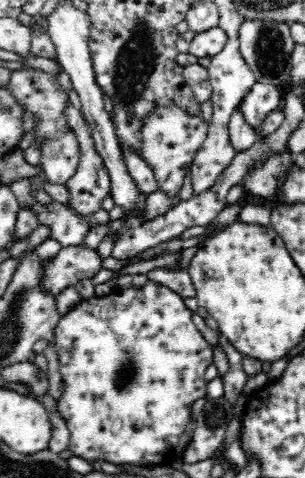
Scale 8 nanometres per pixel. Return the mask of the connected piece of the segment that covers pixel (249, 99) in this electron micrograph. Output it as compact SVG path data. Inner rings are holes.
M254 83L239 102L248 124L259 127L268 114L282 108L284 93L272 84Z

